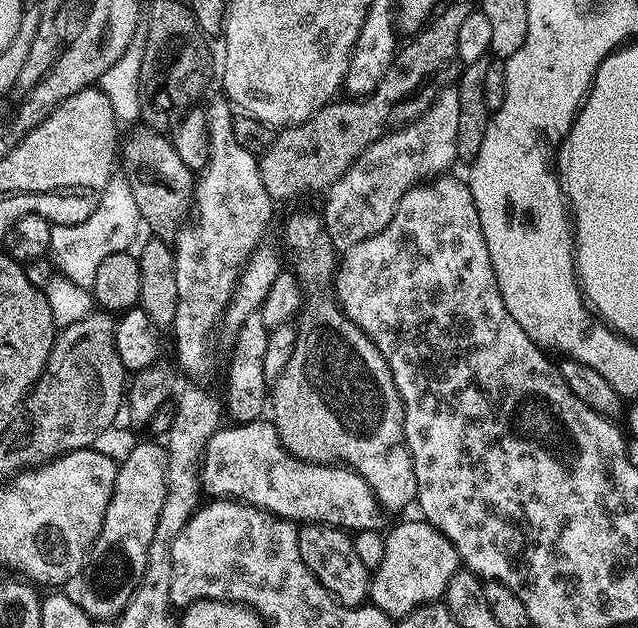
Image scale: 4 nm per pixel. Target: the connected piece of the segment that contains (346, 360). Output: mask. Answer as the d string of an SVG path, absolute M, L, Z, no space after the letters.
M292 215L282 226L282 242L286 245L285 261L288 266L290 261L289 269L298 276L310 275L304 278L308 287L308 300L303 301L296 319L292 360L288 360L282 375L272 382L272 421L278 428L280 440L291 454L306 462L339 462L350 467L370 485L378 497L379 505L387 511L400 510L409 502L411 505L418 496L418 481L410 449L406 447L402 397L398 394L392 372L376 344L372 344L370 337L344 313L332 297L336 254L323 215Z

